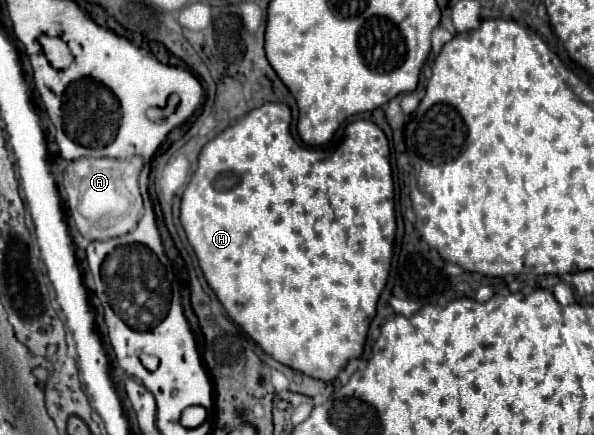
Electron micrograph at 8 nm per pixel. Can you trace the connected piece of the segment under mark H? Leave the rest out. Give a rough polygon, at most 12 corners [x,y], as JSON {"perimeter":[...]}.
{"perimeter":[[264,103],[180,205],[228,315],[334,381],[396,233],[390,145]]}

